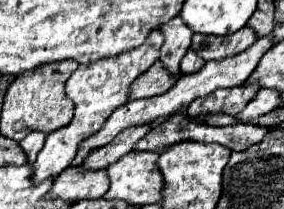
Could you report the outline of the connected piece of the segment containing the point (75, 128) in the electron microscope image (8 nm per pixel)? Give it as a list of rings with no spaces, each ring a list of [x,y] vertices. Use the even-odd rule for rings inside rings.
[[[156,28],[148,34],[148,38],[142,46],[138,46],[134,50],[128,50],[128,52],[122,52],[122,54],[112,56],[112,58],[102,58],[102,60],[96,60],[96,62],[80,64],[76,68],[76,72],[66,82],[66,94],[76,104],[74,118],[64,128],[56,130],[56,132],[50,132],[46,136],[44,148],[40,150],[36,162],[30,164],[32,166],[32,176],[30,176],[32,184],[40,184],[42,180],[48,180],[48,178],[58,178],[64,170],[70,168],[70,162],[78,152],[78,146],[102,128],[102,124],[112,114],[112,110],[116,110],[118,106],[128,102],[130,84],[158,60],[162,42],[164,42],[162,32]]]

